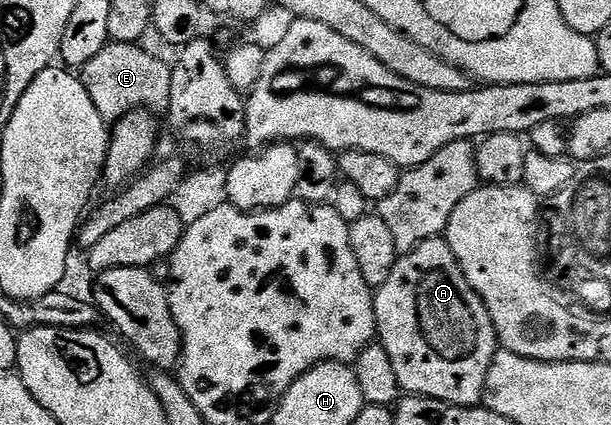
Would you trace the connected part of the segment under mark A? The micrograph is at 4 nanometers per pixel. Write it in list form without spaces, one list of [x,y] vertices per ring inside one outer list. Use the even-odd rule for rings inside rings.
[[[443,238],[424,240],[415,250],[404,253],[391,270],[391,278],[376,289],[373,305],[377,319],[379,342],[391,354],[395,365],[395,378],[406,393],[430,396],[444,404],[457,404],[472,408],[482,403],[487,382],[487,370],[493,355],[499,351],[495,326],[487,314],[485,304],[467,282],[463,270],[457,265],[451,246]]]

